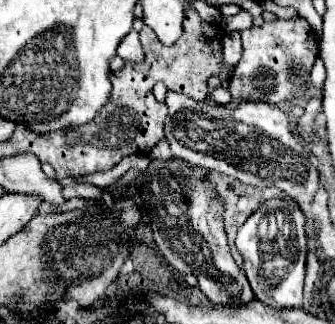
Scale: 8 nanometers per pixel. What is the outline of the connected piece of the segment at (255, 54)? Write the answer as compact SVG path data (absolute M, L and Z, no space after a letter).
M301 16L291 20L271 20L263 22L259 26L251 26L249 30L241 30L243 38L243 56L239 64L233 70L233 82L229 84L229 90L233 94L233 100L265 100L267 104L281 104L287 102L293 94L299 94L299 82L309 76L309 70L319 54L319 46L315 42L315 32L309 26L309 22Z

